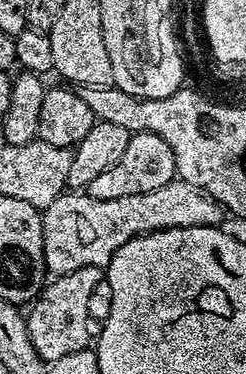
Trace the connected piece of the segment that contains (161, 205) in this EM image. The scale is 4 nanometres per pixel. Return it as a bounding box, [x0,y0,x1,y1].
[41,179,223,274]

